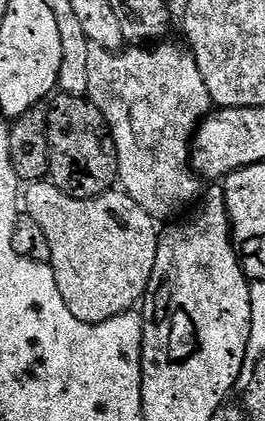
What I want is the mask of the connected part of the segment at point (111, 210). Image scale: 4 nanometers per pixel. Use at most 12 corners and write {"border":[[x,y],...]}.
{"border":[[26,184],[57,289],[77,321],[146,296],[157,220],[112,189]]}

